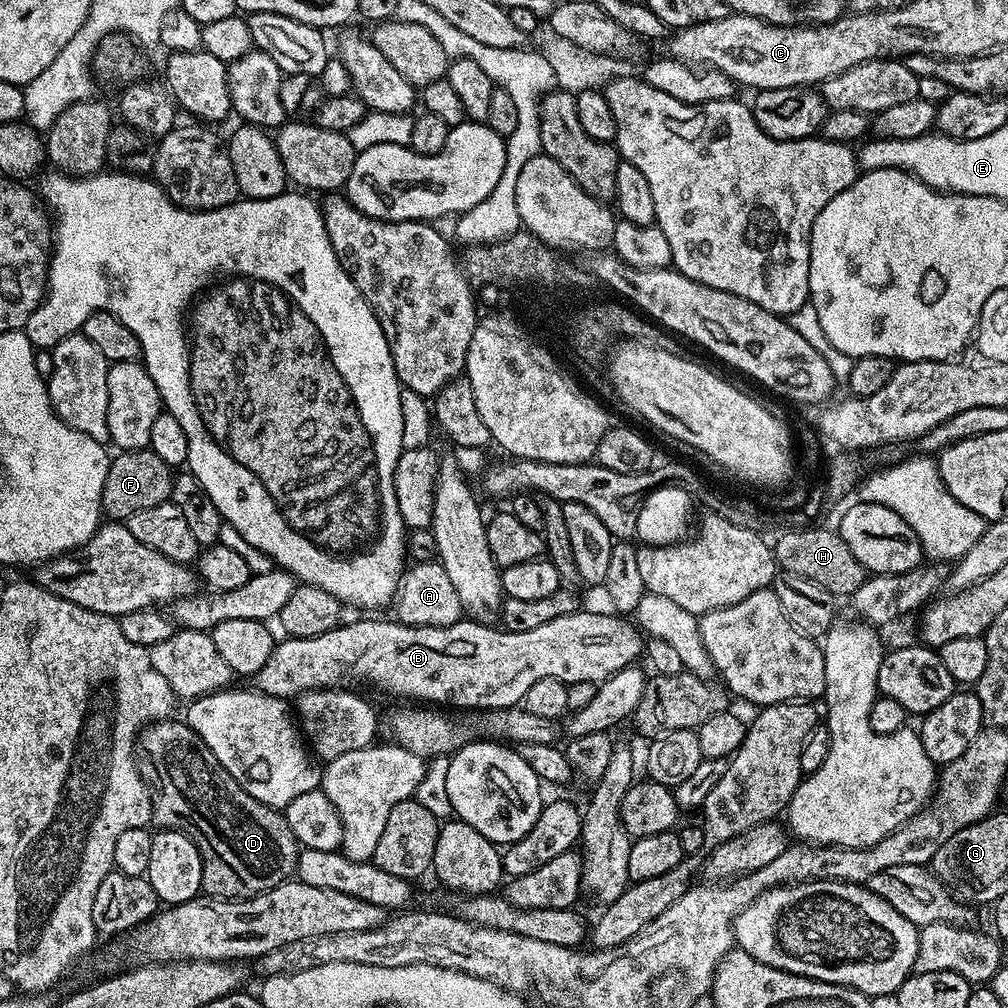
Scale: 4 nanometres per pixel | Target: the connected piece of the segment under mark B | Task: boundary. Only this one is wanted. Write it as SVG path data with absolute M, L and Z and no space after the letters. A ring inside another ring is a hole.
M578 610L574 614L566 614L562 618L554 618L554 622L546 622L546 626L537 626L535 630L522 630L521 632L505 632L503 627L489 626L487 624L479 624L476 620L461 618L456 624L450 626L438 626L437 628L416 628L412 624L402 624L395 619L389 620L362 620L351 623L349 625L340 625L339 628L330 630L326 634L318 634L314 638L302 638L294 640L284 638L277 643L276 648L270 654L270 658L266 658L266 666L262 666L262 670L258 670L254 677L255 691L265 692L267 696L279 696L281 698L295 698L302 695L303 692L309 692L315 688L339 688L345 682L347 676L357 676L360 680L369 680L376 688L385 688L388 692L393 692L396 696L413 696L413 701L427 702L432 706L444 706L440 704L453 704L456 708L480 708L476 710L491 710L494 708L515 708L524 699L524 695L530 690L530 686L534 686L534 682L540 681L542 678L549 676L550 678L558 678L563 684L573 684L581 680L582 682L599 682L610 678L618 670L633 667L637 663L636 660L642 656L642 640L640 644L641 633L638 631L635 623L629 622L627 619L621 618L619 615L611 614L607 616L604 612L584 612Z

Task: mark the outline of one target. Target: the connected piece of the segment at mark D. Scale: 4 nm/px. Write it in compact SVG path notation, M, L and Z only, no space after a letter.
M169 718L158 720L148 727L140 729L136 741L136 759L152 793L152 818L155 827L160 830L186 834L192 839L198 854L202 858L202 892L205 897L218 900L248 900L251 896L260 896L264 892L269 892L271 888L277 888L279 884L284 883L295 873L298 845L290 826L286 822L283 811L266 806L262 802L258 802L258 798L246 794L246 790L242 790L240 783L225 770L222 762L218 762L218 758L214 758L214 754L210 754L206 742L202 742L202 738L198 738L196 731L187 722L180 721L179 724L176 718Z

